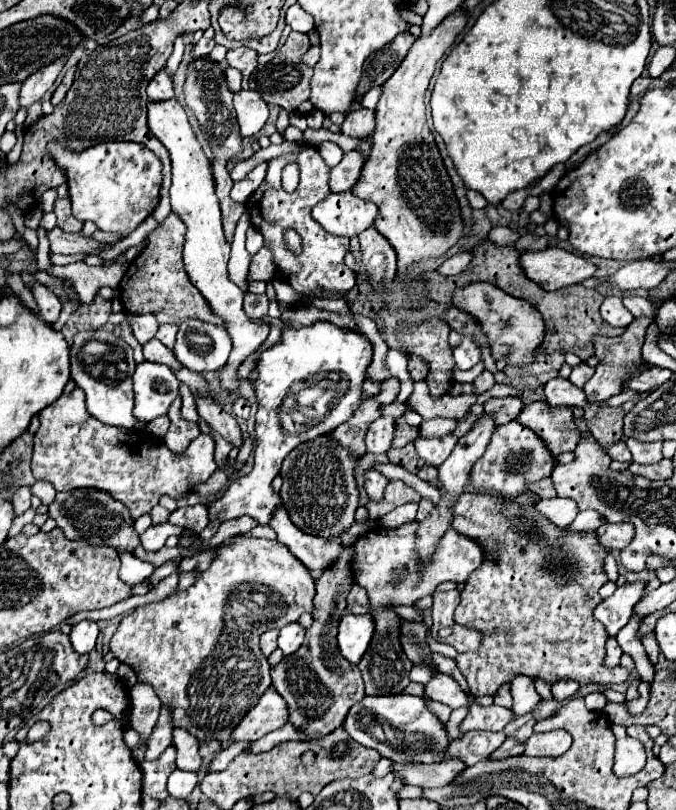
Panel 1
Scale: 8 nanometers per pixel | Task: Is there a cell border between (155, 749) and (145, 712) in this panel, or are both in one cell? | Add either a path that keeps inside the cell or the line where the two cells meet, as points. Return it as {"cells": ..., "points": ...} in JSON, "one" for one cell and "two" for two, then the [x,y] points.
{"cells":"two","points":[[144,758],[146,746],[148,746],[148,738],[149,735],[152,733],[153,727],[157,724],[157,719],[159,718],[160,708],[162,704]]}

